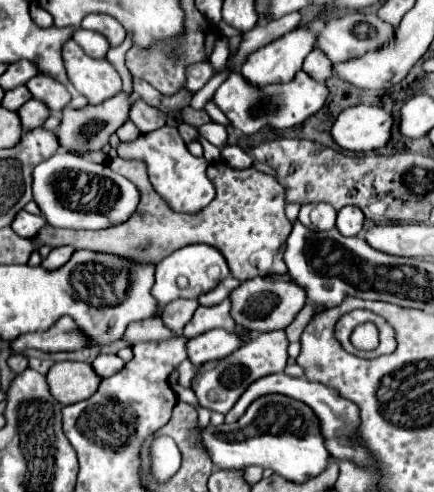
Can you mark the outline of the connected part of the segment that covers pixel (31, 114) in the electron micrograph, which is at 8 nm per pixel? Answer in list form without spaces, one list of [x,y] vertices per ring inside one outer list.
[[[33,98],[31,102],[25,102],[25,106],[19,110],[19,116],[23,122],[23,130],[33,130],[39,128],[51,116],[51,110],[43,102]]]

